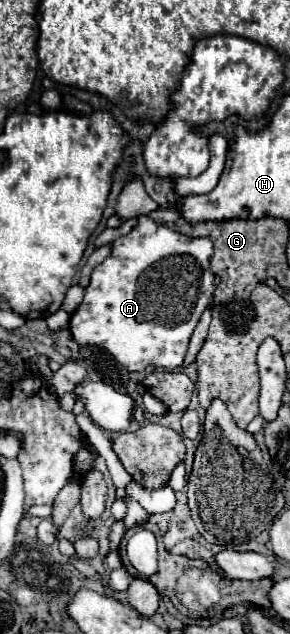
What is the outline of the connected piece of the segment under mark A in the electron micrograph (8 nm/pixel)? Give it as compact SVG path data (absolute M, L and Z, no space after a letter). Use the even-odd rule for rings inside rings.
M141 215L139 225L129 235L117 239L109 257L91 273L91 283L85 289L83 303L69 319L73 339L79 347L97 345L107 349L129 373L139 373L147 367L165 371L181 367L191 333L199 323L201 313L209 307L215 291L211 253L213 245L207 241L207 237L187 237L161 223L155 223L147 215Z

